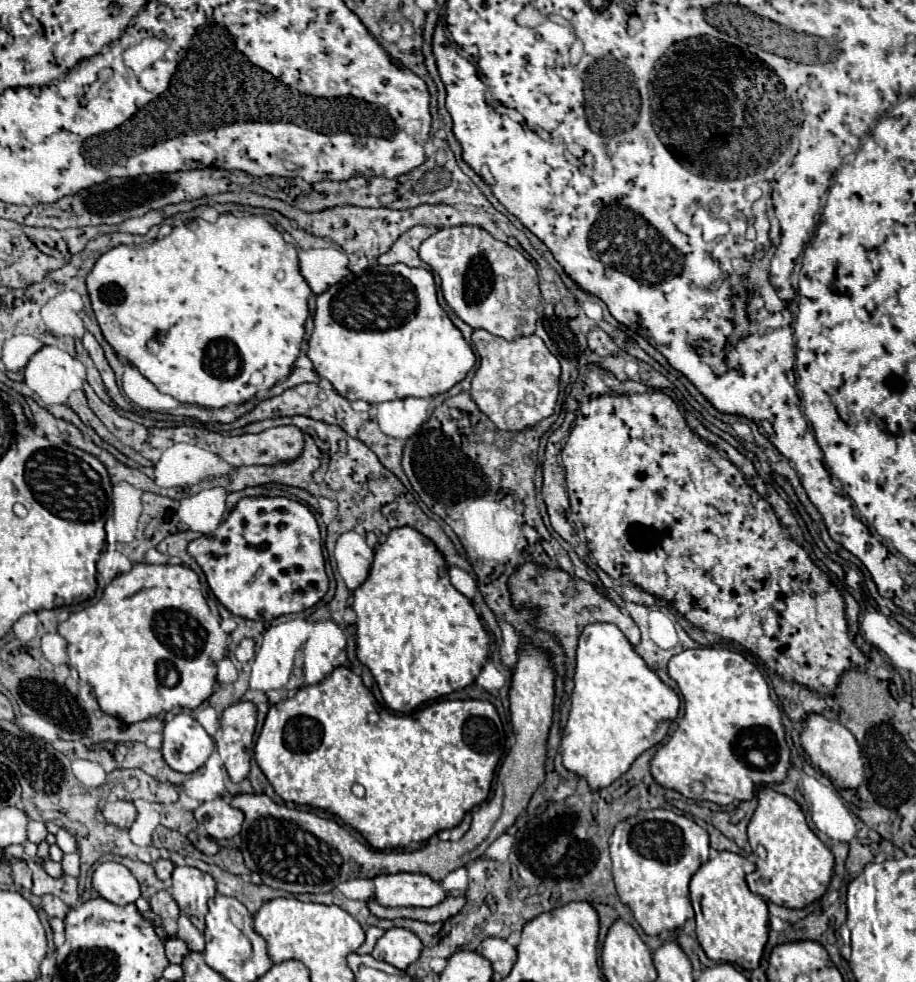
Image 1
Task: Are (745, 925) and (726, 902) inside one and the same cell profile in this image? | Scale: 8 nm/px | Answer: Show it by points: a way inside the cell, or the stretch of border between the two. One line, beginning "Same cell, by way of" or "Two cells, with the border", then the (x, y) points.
Same cell, by way of (731, 917)

